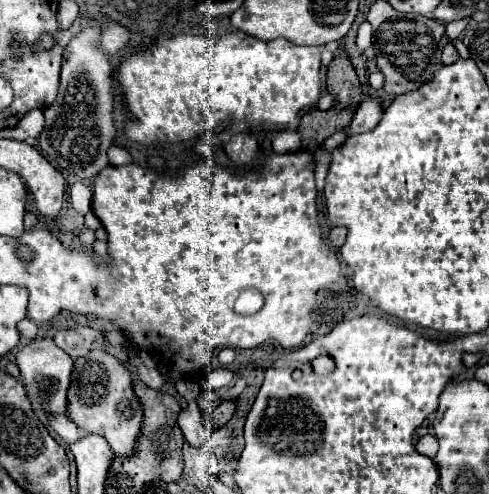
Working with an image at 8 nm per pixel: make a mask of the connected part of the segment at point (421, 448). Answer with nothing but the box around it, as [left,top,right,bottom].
[416,434,438,458]

